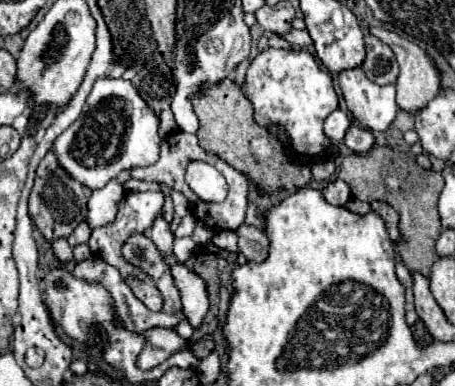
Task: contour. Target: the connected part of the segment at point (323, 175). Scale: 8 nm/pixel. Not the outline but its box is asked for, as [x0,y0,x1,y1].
[311,161,335,181]

